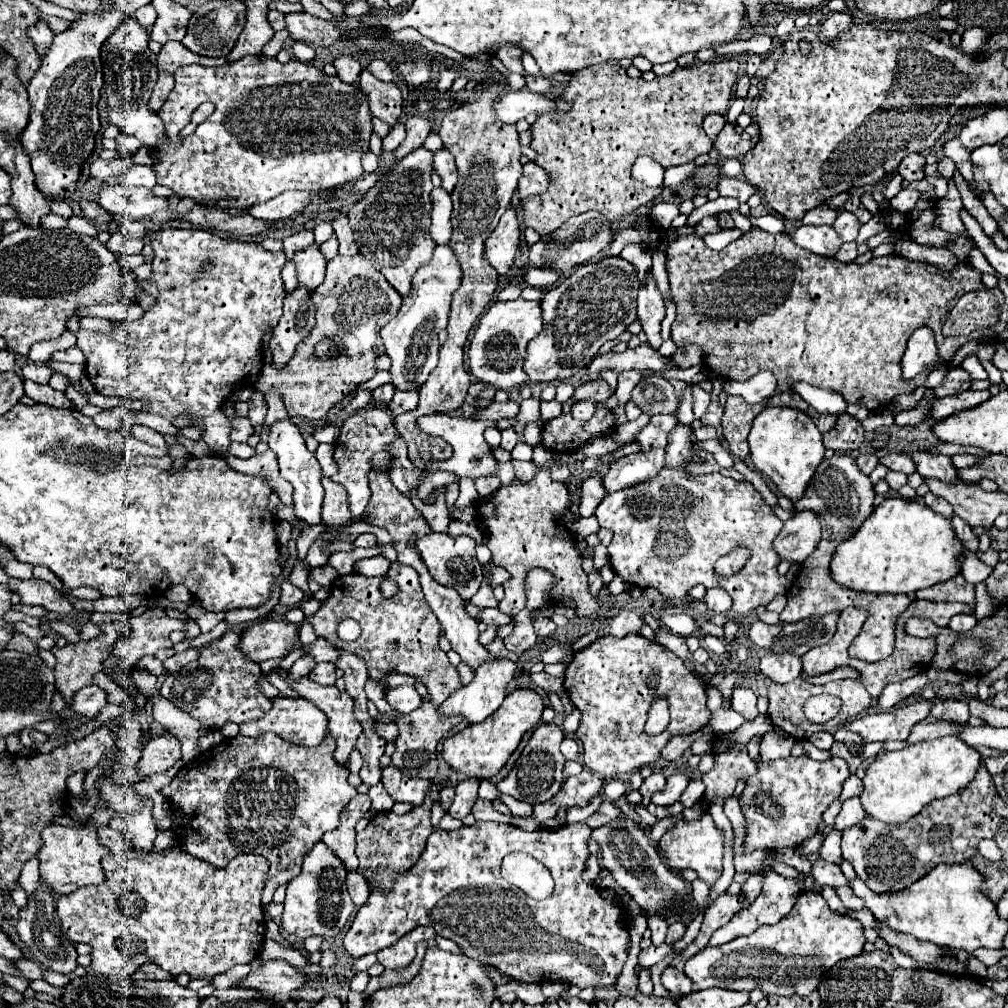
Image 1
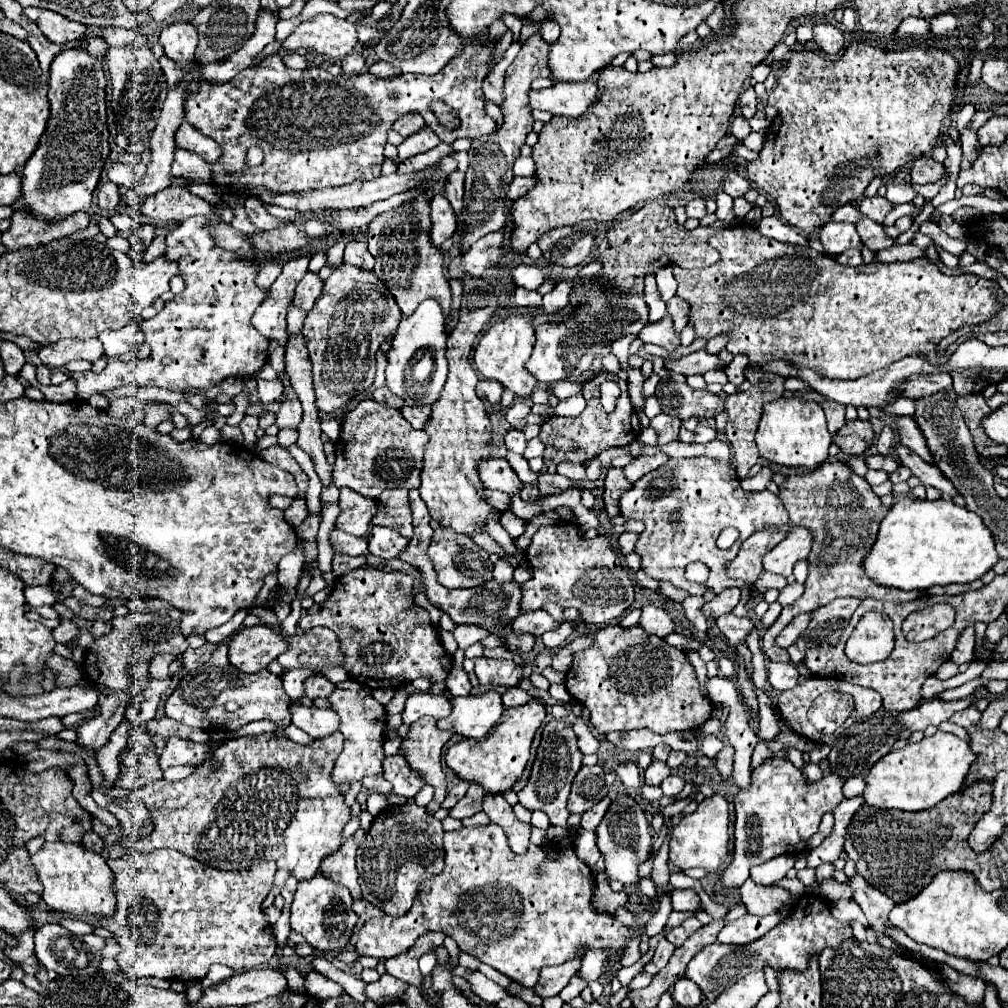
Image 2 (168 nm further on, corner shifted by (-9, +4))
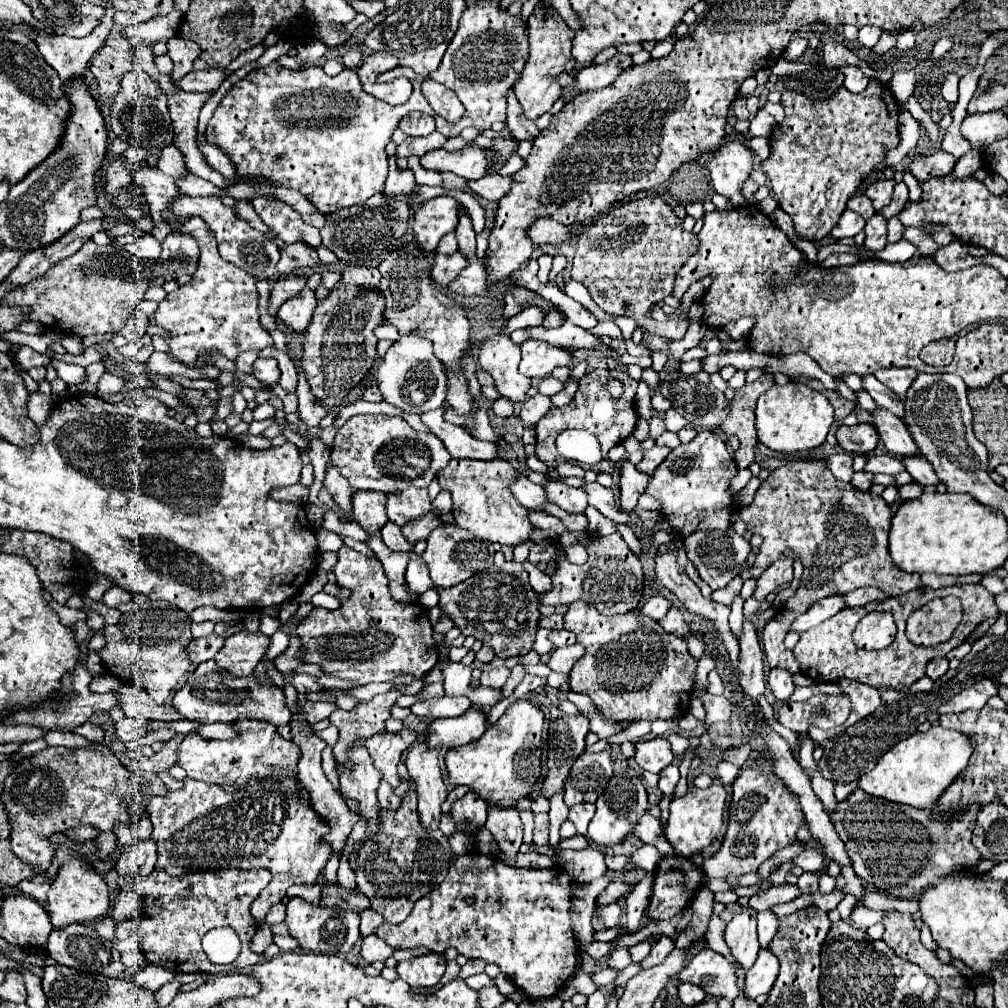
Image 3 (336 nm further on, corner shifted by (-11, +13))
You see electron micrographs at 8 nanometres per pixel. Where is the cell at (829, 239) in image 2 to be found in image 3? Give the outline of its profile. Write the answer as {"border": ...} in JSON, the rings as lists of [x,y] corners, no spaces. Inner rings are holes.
{"border":[[[846,209],[842,215],[840,215],[840,221],[836,223],[836,227],[832,229],[832,237],[834,239],[846,239],[846,237],[854,237],[856,233],[860,233],[862,229],[864,229],[864,225],[866,225],[866,221],[858,215],[858,213],[854,213],[854,211],[850,211],[850,209]]]}

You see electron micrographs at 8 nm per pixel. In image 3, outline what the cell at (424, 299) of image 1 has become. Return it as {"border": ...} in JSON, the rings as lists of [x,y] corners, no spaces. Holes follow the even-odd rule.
{"border":[[[420,333],[402,335],[394,341],[394,345],[386,351],[382,365],[378,367],[378,387],[384,395],[384,401],[408,411],[408,413],[424,413],[442,407],[446,399],[448,375],[444,363],[434,355],[432,343]]]}

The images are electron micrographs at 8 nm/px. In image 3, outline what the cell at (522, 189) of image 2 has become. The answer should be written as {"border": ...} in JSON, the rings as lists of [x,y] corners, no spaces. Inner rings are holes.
{"border":[[[490,173],[490,175],[484,175],[478,181],[468,181],[468,185],[482,199],[486,199],[486,201],[500,201],[510,191],[512,177],[510,175]]]}

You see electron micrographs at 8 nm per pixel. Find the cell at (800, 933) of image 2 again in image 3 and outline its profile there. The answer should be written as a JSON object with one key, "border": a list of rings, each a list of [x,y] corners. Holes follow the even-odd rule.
{"border":[[[708,947],[692,957],[692,961],[678,973],[678,981],[694,983],[718,999],[736,999],[738,995],[736,965]]]}

